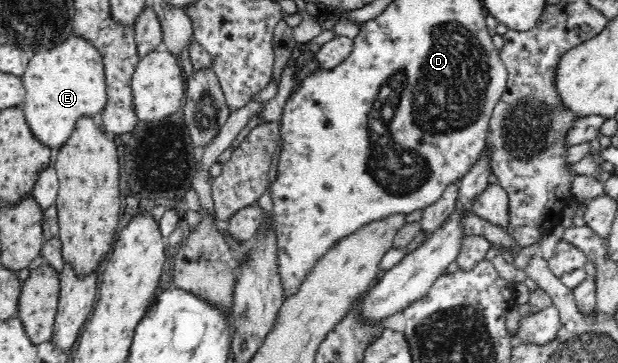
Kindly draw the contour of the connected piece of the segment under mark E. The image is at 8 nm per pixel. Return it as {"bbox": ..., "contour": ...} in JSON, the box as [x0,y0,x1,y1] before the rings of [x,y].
{"bbox":[19,34,107,152],"contour":[[[75,34],[52,49],[30,55],[21,81],[26,94],[19,108],[38,141],[54,152],[70,140],[82,117],[93,118],[107,103],[103,57],[86,38]]]}

